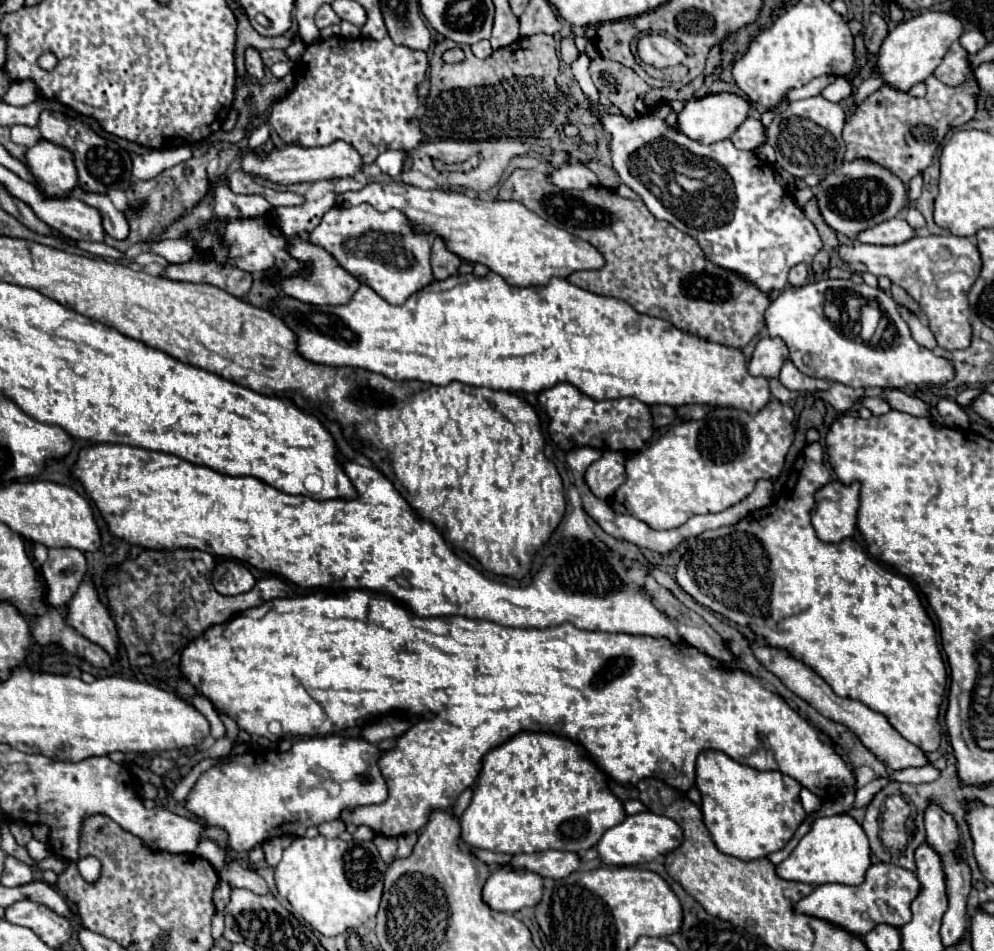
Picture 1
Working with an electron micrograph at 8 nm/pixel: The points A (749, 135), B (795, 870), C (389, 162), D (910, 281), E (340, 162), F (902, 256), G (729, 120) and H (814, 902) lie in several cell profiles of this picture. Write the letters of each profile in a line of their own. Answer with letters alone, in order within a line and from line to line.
A
B
C
D F
E
G
H

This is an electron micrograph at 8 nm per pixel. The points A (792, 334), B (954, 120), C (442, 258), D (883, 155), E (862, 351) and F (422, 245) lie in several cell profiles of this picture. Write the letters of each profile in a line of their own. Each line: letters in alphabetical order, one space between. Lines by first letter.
A E
B D
C
F

